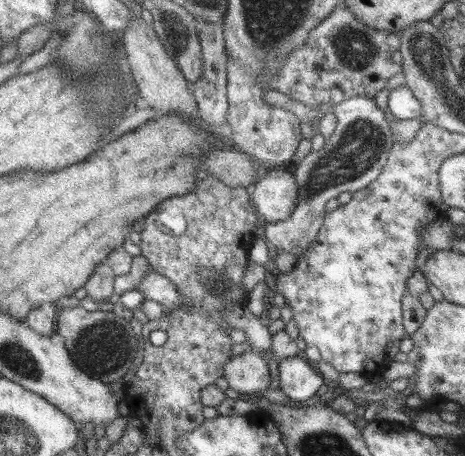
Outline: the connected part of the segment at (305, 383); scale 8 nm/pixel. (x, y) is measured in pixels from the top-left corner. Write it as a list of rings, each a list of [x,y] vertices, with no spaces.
[[[291,356],[277,359],[278,387],[291,401],[305,401],[313,397],[325,379],[309,366],[309,361]]]

